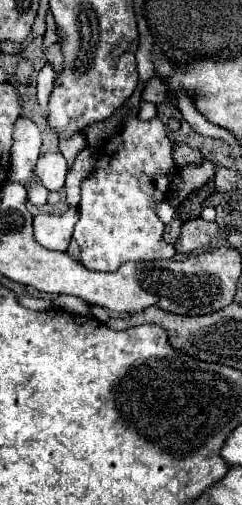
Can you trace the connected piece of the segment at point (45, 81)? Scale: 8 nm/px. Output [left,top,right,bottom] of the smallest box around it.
[37,64,53,118]

